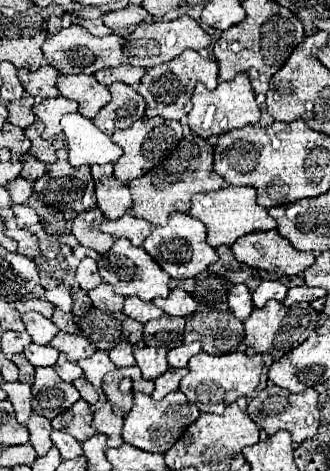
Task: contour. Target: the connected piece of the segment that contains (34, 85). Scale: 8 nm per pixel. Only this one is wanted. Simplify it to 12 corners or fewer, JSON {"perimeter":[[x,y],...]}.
{"perimeter":[[18,69],[18,79],[32,97],[58,97],[58,71]]}

